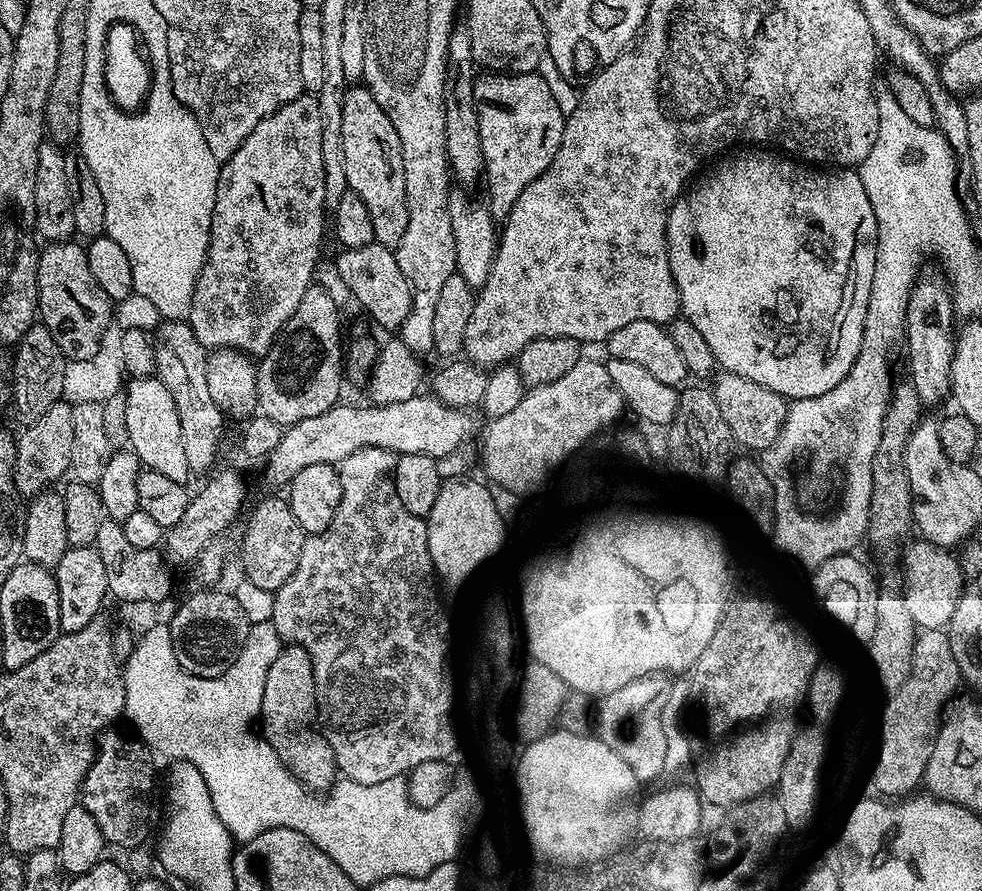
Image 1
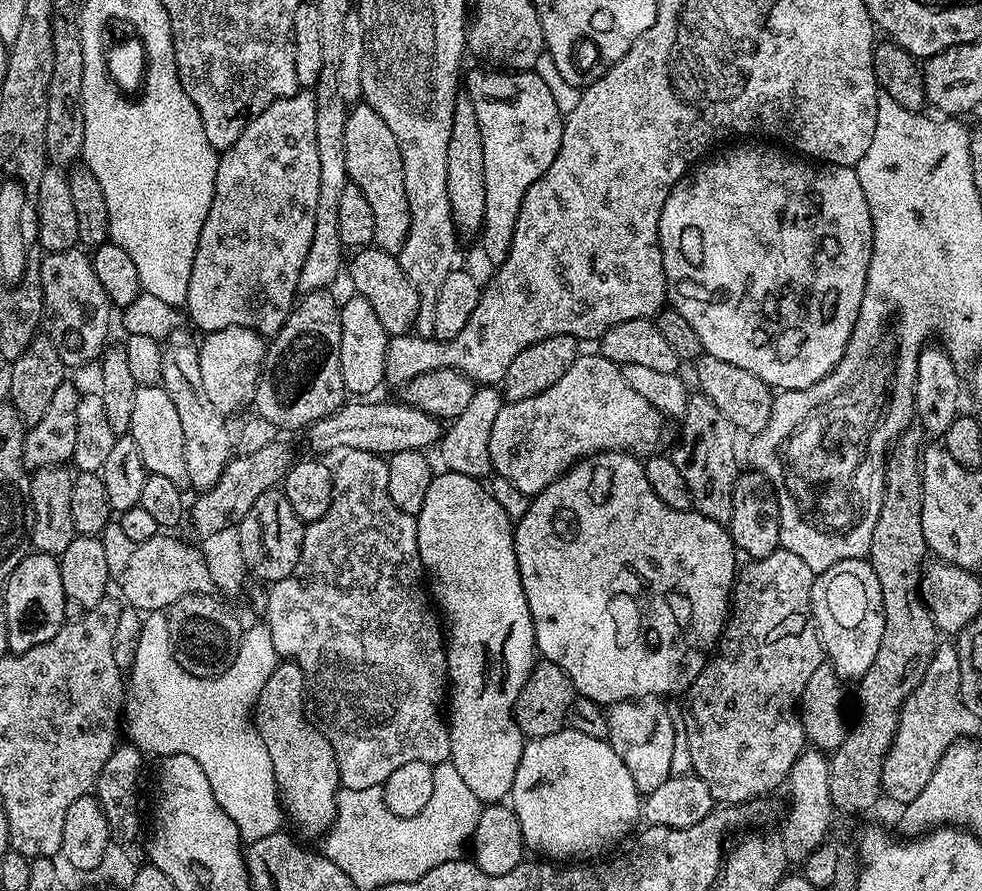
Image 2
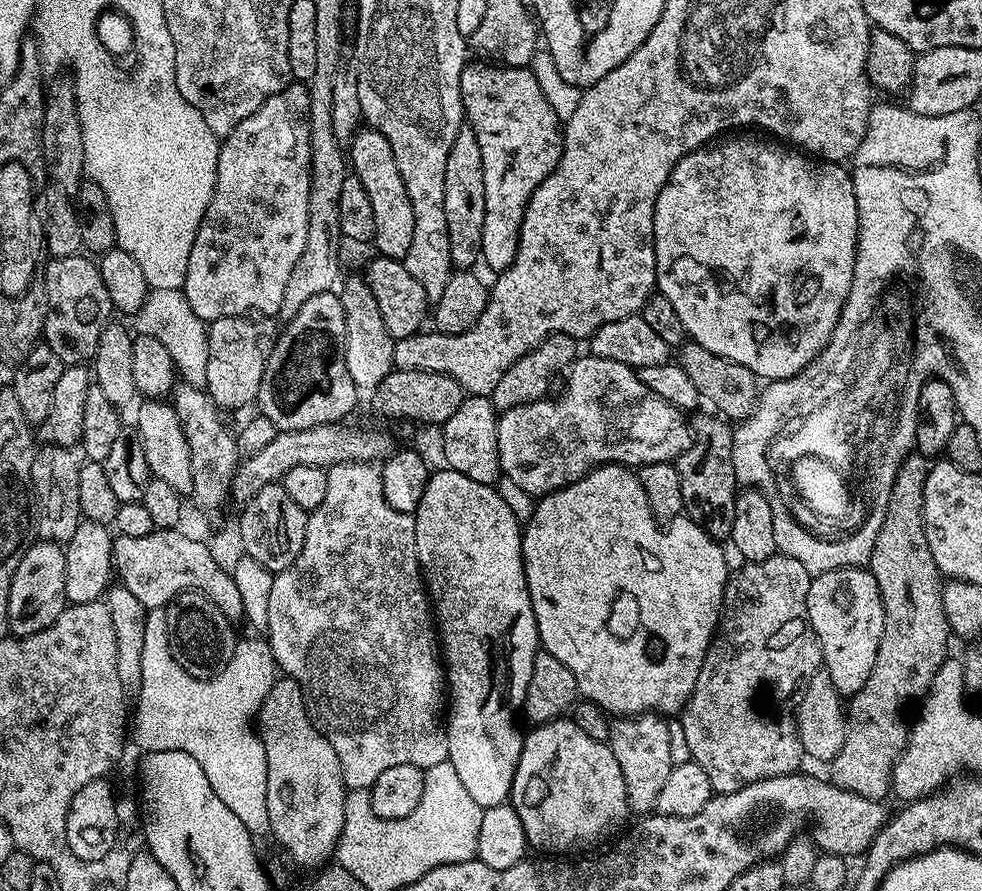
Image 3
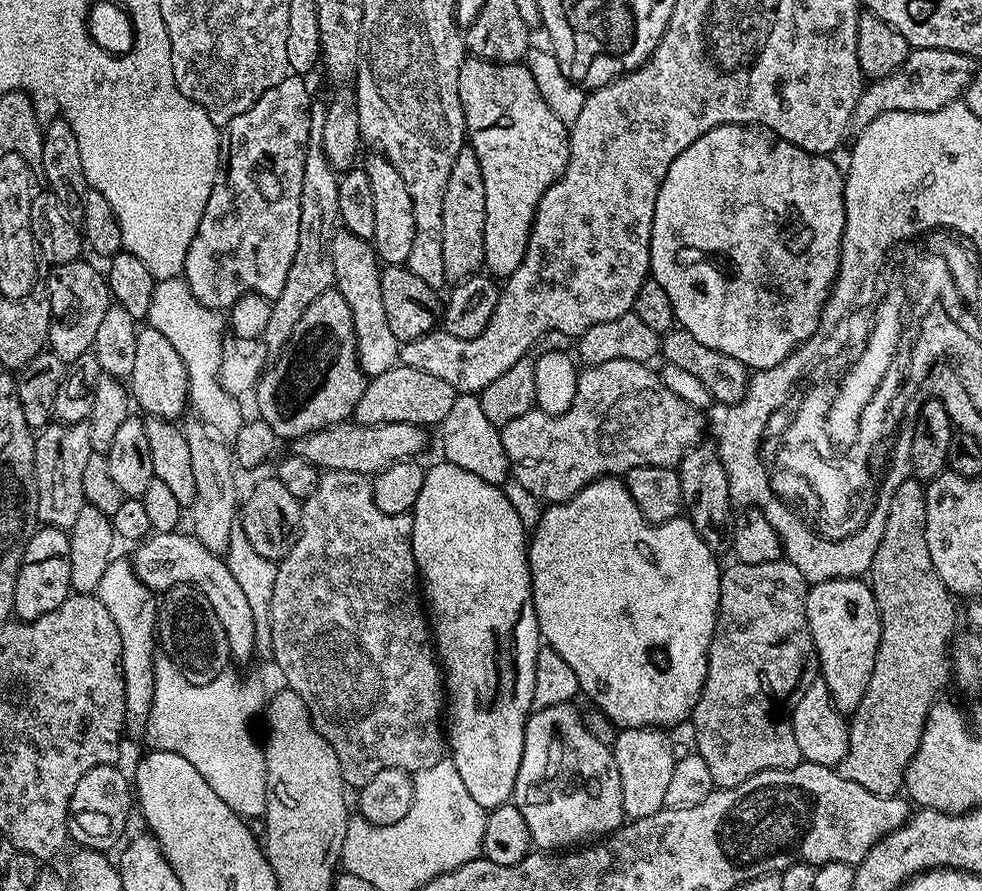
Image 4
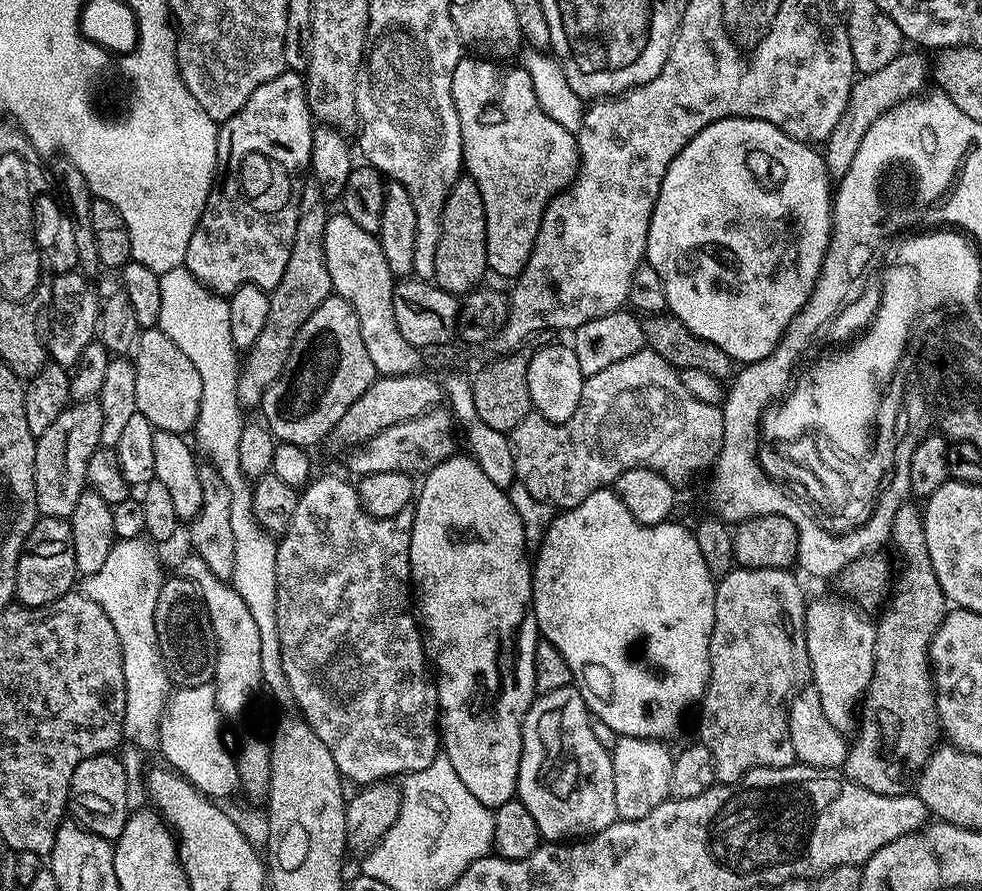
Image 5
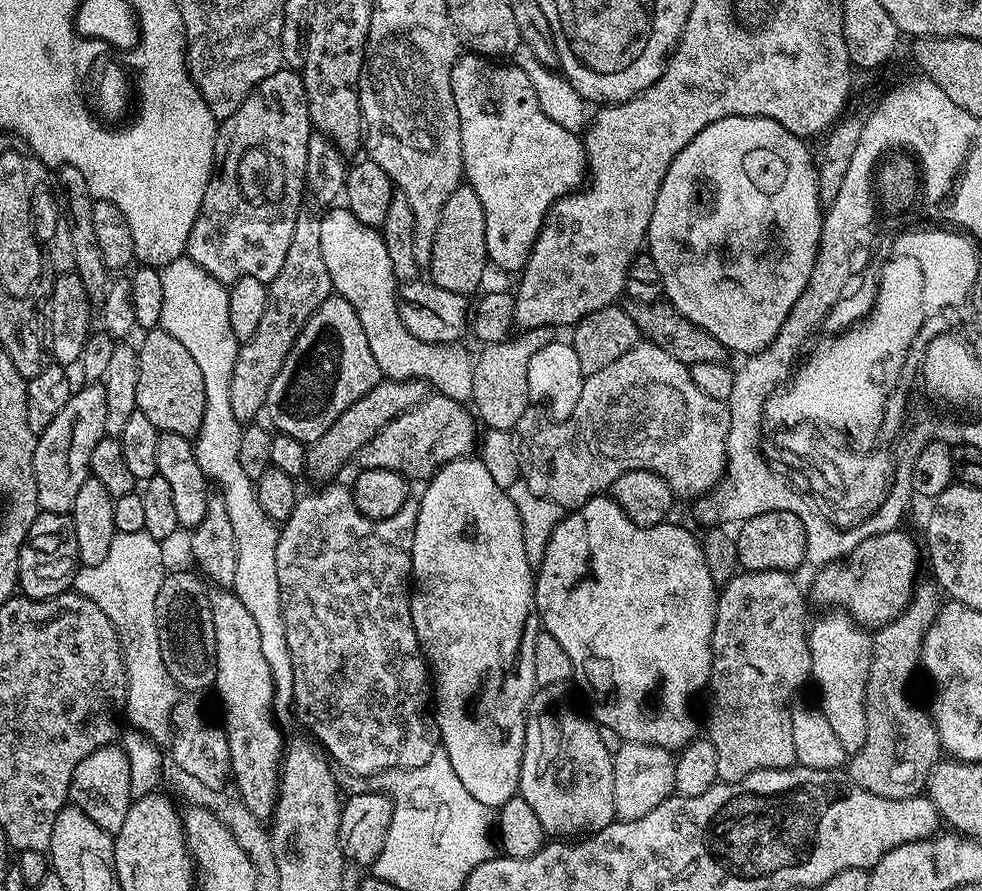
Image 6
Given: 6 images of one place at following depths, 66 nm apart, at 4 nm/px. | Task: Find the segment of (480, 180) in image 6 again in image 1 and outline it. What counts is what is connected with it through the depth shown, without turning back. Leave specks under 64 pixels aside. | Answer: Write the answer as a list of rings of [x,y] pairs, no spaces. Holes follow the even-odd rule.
[[[536,72],[480,74],[474,86],[478,130],[482,138],[484,176],[488,180],[486,207],[497,222],[507,221],[518,194],[550,166],[562,142],[566,114],[558,110],[550,86]]]

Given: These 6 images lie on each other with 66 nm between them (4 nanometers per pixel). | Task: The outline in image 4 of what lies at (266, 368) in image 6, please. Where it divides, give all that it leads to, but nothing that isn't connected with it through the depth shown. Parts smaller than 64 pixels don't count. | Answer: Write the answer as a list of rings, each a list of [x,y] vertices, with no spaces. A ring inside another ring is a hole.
[[[316,102],[312,106],[310,118],[310,138],[304,150],[302,166],[302,194],[300,195],[300,221],[298,222],[298,250],[294,250],[294,262],[290,262],[290,274],[286,274],[286,286],[282,286],[282,294],[271,301],[270,318],[267,319],[263,341],[269,353],[278,354],[287,344],[290,334],[294,334],[294,326],[302,322],[302,314],[306,314],[306,306],[318,298],[318,294],[326,294],[336,283],[334,262],[332,261],[332,240],[336,237],[340,224],[338,210],[338,186],[340,176],[336,168],[330,166],[326,158],[326,150],[322,150],[322,130],[326,123],[327,103]]]

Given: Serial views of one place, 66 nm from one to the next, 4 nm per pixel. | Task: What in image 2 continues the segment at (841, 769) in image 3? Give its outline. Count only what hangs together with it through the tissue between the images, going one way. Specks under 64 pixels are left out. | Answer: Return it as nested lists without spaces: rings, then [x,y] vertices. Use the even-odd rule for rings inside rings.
[[[910,426],[893,440],[884,458],[882,510],[878,510],[878,522],[874,522],[868,551],[874,574],[878,574],[878,586],[882,586],[884,633],[878,654],[874,654],[874,666],[858,681],[856,704],[860,713],[853,724],[851,721],[842,746],[836,748],[828,765],[830,798],[833,809],[839,811],[841,808],[844,812],[864,812],[875,806],[876,799],[881,799],[882,762],[892,745],[900,708],[918,682],[922,682],[938,643],[937,626],[920,596],[920,573],[926,564],[924,556],[929,555],[928,543],[922,534],[920,436],[921,429]]]

